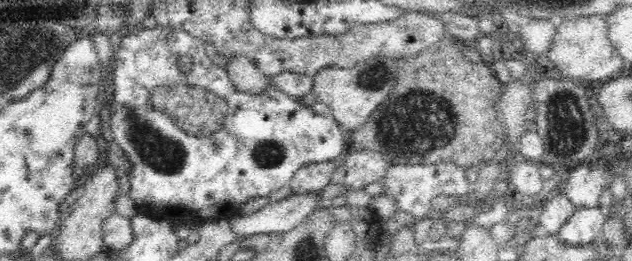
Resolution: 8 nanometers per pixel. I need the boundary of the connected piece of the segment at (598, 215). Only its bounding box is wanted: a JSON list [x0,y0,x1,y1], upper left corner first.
[556,207,606,245]

